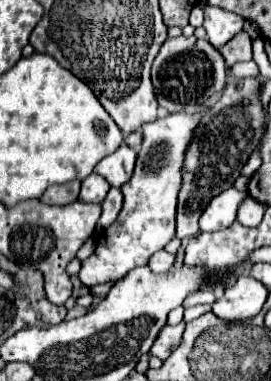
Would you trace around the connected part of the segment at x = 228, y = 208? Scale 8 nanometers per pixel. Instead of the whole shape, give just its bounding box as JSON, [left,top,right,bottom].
[199,188,245,232]

